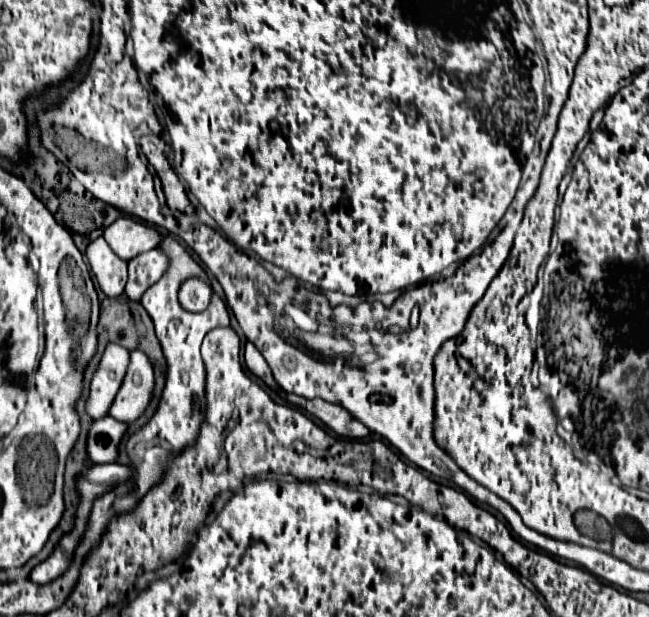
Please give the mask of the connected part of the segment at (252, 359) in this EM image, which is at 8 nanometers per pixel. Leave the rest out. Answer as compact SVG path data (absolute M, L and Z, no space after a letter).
M245 343L245 363L247 363L247 369L257 375L259 379L263 379L263 375L271 375L269 373L269 365L265 363L265 359L259 355L257 347L253 343Z

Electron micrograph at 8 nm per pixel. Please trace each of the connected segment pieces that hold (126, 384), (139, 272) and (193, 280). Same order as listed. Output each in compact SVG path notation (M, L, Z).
M131 351L129 367L125 373L125 379L109 407L109 415L117 421L131 423L135 421L147 407L153 391L153 367L145 353Z
M151 249L147 253L137 255L129 261L129 279L125 293L131 301L139 301L145 289L149 289L153 283L157 283L169 269L171 261L165 251Z
M189 277L181 283L178 291L178 300L186 311L198 313L206 310L211 303L213 289L199 277Z

